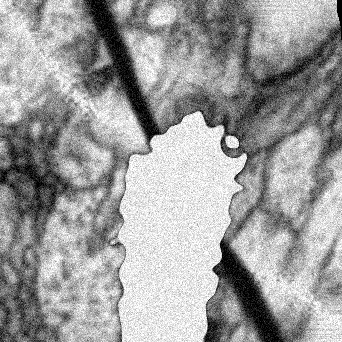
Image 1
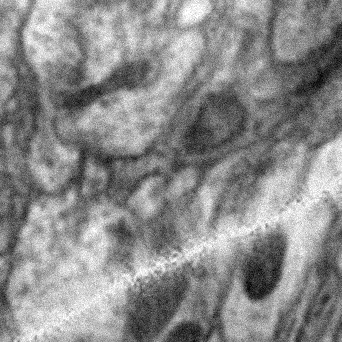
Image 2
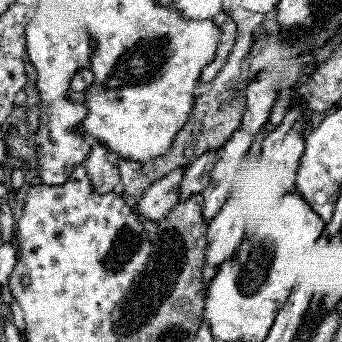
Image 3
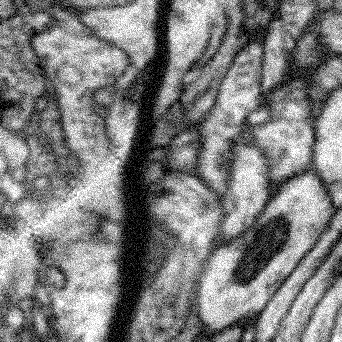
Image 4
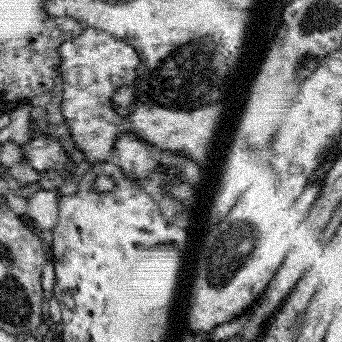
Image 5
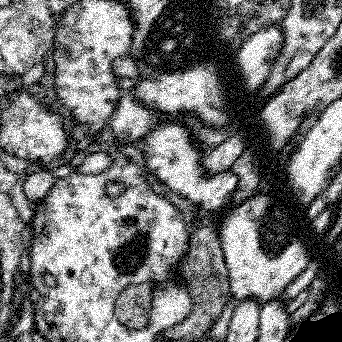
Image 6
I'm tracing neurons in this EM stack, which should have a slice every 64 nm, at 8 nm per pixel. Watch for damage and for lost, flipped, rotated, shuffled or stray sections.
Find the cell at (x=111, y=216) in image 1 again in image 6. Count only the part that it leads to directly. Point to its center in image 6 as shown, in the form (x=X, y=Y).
(x=131, y=122)

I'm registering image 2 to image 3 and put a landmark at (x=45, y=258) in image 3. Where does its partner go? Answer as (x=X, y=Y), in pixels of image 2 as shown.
(x=42, y=265)

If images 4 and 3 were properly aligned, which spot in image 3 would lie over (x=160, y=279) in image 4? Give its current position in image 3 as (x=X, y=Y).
(x=177, y=288)

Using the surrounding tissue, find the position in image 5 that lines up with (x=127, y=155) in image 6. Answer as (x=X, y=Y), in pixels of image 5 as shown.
(x=135, y=181)

